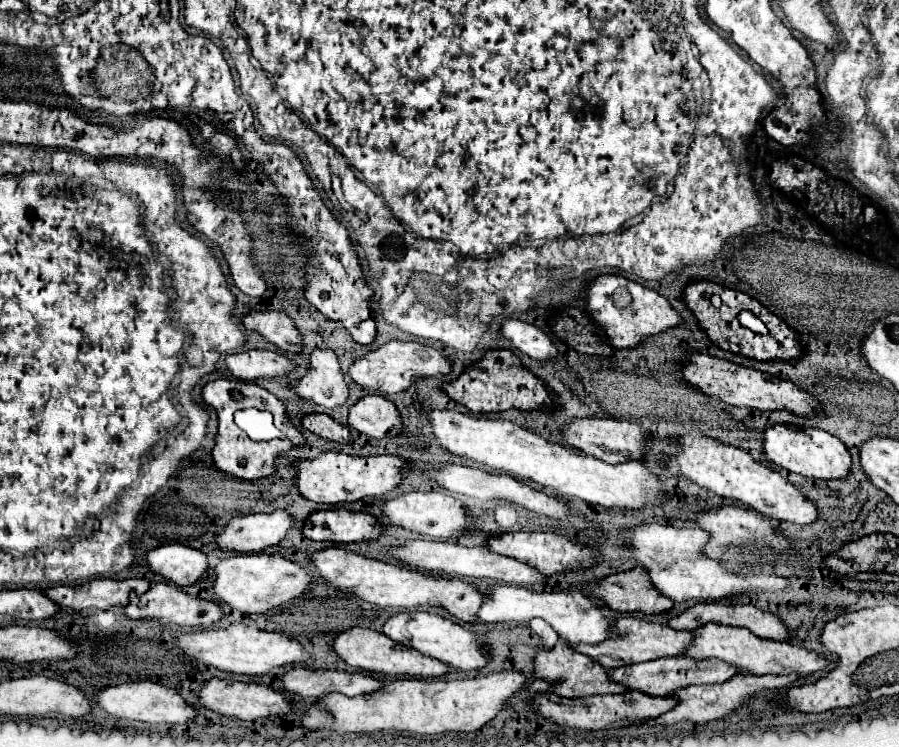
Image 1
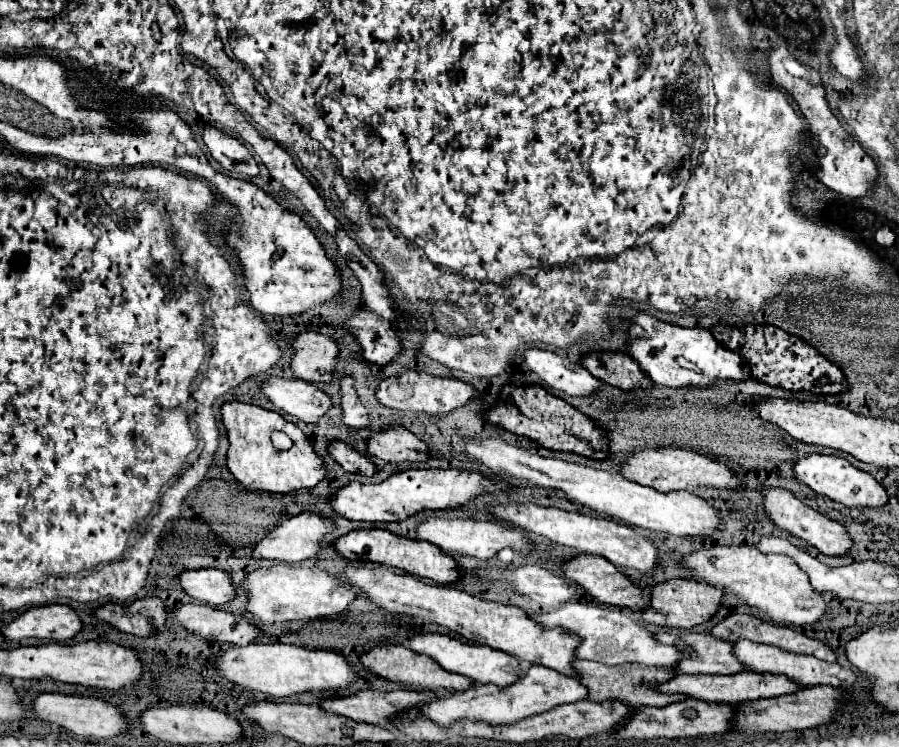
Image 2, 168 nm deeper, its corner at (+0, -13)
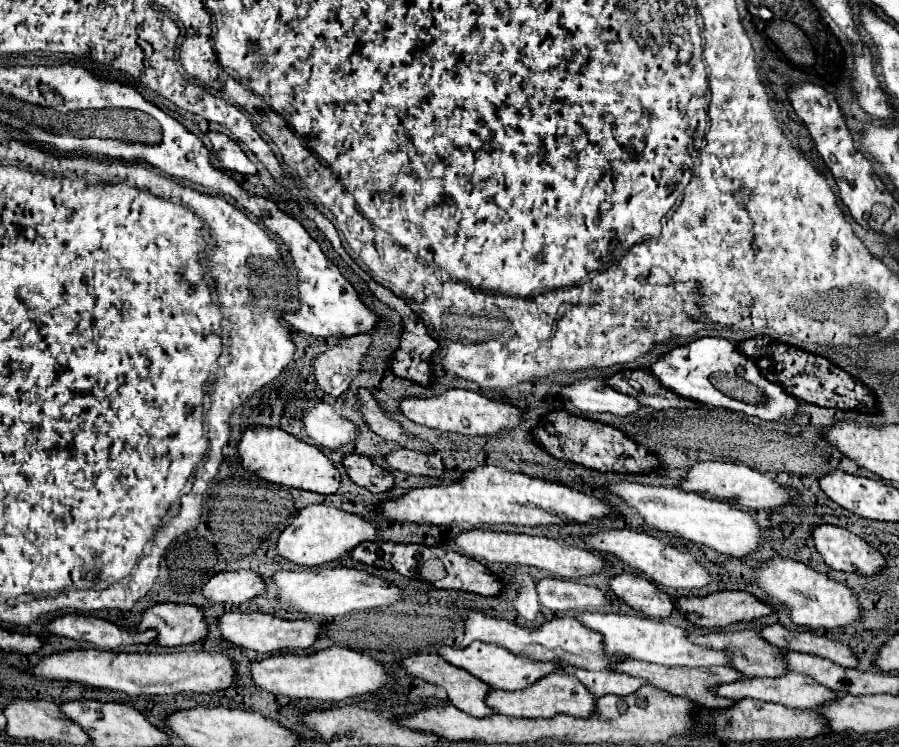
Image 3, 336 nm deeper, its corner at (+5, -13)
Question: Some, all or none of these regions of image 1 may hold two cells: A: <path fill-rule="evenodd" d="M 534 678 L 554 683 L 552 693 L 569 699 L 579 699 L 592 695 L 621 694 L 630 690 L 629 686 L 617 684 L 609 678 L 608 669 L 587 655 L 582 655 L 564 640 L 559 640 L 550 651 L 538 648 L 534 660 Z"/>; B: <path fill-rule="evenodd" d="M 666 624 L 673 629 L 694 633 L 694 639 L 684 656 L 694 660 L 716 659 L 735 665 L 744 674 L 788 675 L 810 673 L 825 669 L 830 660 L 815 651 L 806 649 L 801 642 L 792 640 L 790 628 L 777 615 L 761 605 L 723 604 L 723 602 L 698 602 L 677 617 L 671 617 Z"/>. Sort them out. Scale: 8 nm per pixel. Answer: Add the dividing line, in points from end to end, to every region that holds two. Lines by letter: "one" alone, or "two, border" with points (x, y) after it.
A: one
B: two, border (691, 631), (705, 623), (717, 622), (745, 626), (756, 636), (781, 641), (791, 640)

